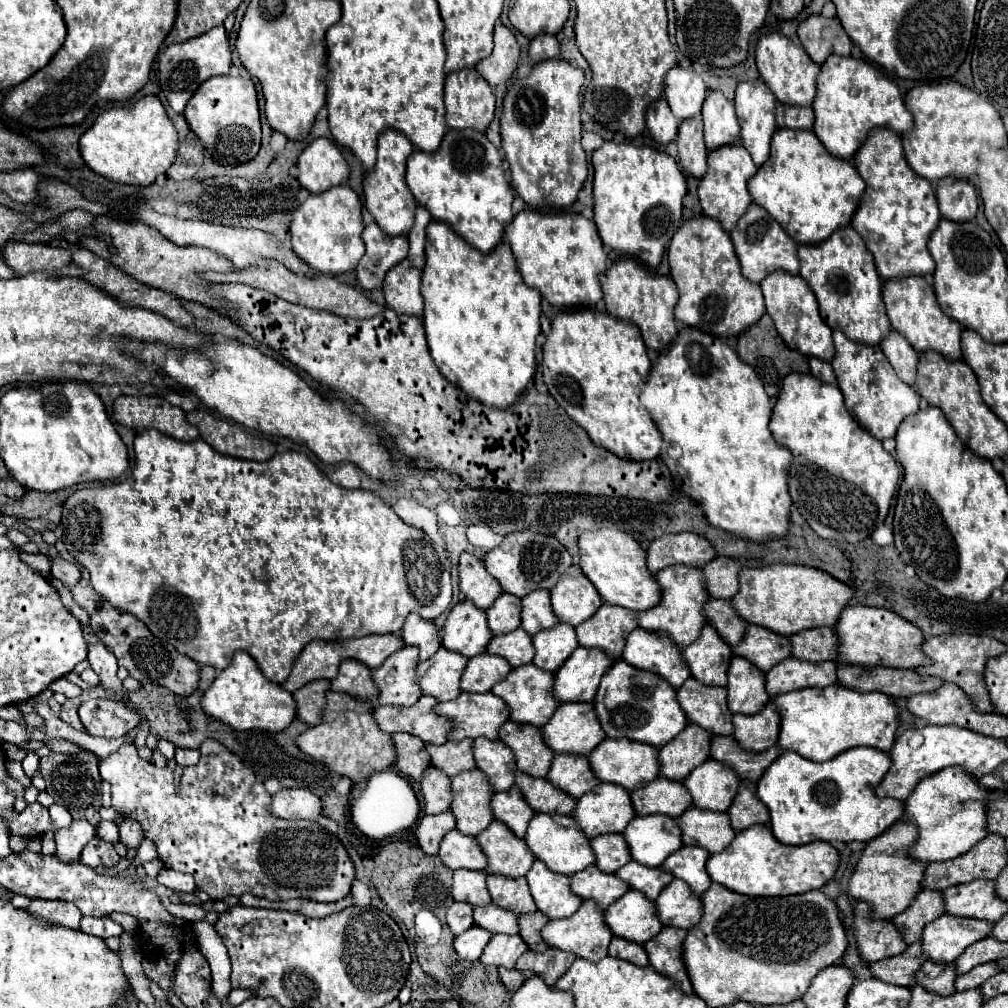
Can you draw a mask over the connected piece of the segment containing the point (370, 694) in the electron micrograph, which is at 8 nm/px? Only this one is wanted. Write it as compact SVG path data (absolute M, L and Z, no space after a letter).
M345 659L341 663L339 675L331 681L331 689L371 701L373 705L377 701L377 687L371 677L371 669L367 669L367 665L359 663L357 659Z

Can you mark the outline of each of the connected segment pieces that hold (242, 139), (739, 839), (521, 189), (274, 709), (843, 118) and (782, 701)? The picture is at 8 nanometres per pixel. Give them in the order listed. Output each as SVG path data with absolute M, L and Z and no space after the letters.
M211 77L191 97L185 107L185 119L195 135L211 151L213 159L223 165L237 165L251 161L259 153L261 145L261 121L257 105L257 89L251 79L245 77Z
M753 825L733 839L733 843L709 857L707 873L715 883L751 897L783 897L811 889L821 889L839 867L839 851L831 843L813 841L799 847L779 843L767 825Z
M565 59L535 63L531 73L513 83L503 101L501 139L515 191L529 207L541 211L567 209L587 177L587 157L581 147L579 91L583 71Z
M237 651L231 665L217 673L217 679L203 695L201 707L207 715L231 725L237 731L283 731L297 715L293 693L273 681L267 681L267 677L261 675L259 665L245 651Z
M827 57L817 77L817 95L811 107L815 111L815 135L831 155L843 159L855 155L855 147L861 147L873 127L891 127L897 133L913 127L913 117L903 103L899 87L873 63L855 57Z
M839 683L825 689L797 689L775 697L781 715L779 747L799 753L811 761L829 761L851 747L875 747L889 751L899 727L899 711L891 697L879 691L859 693Z

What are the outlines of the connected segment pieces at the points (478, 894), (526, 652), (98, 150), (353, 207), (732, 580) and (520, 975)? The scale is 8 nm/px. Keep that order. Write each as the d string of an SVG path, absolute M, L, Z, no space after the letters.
M457 869L453 873L453 889L451 889L453 899L455 901L471 903L473 907L491 903L491 895L487 891L485 879L487 879L487 873L485 871Z
M519 627L511 633L493 637L491 643L487 645L487 653L505 657L511 663L511 667L521 667L521 665L527 665L533 661L535 649L531 643L531 635L527 635L527 631L523 631L523 627Z
M145 95L129 107L103 111L79 141L79 151L95 173L127 185L151 185L159 173L165 173L173 165L177 149L179 135L155 95Z
M349 185L331 187L329 191L319 195L311 193L293 213L289 227L293 251L317 273L339 275L353 271L365 251L365 245L361 241L361 231L365 227L361 211L363 205L359 201L359 195Z
M715 557L703 567L707 591L715 599L731 599L739 591L739 563L731 557Z
M499 969L499 975L501 975L503 985L505 985L509 991L517 991L527 979L534 976L534 973L531 971L517 971L517 969Z

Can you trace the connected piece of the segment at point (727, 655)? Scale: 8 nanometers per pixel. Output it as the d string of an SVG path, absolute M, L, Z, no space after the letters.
M707 625L701 633L701 637L683 649L683 657L693 673L695 679L699 679L705 685L727 685L727 667L731 663L733 651L719 635L715 635L715 629Z

